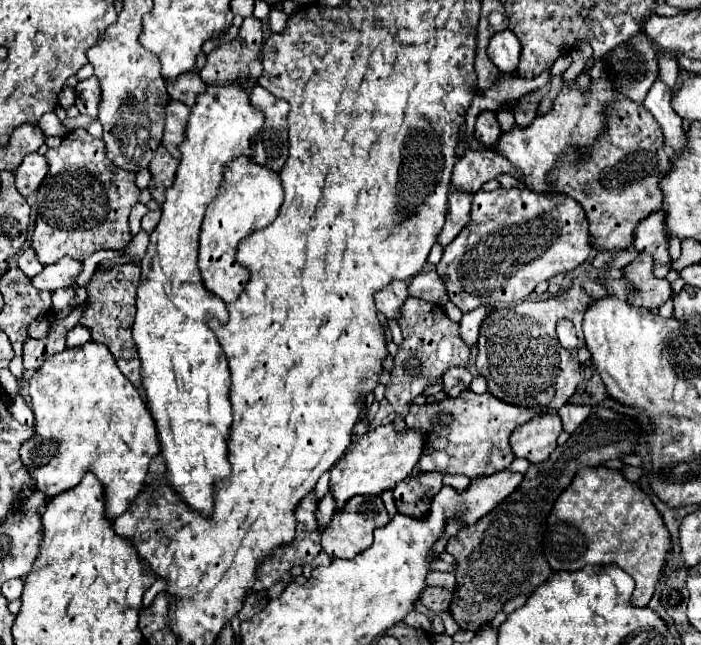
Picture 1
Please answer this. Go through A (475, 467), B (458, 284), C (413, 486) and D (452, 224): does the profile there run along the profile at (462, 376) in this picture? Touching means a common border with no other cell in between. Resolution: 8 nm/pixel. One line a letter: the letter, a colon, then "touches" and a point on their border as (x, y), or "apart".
A: touches (459, 394)
B: apart
C: apart
D: apart

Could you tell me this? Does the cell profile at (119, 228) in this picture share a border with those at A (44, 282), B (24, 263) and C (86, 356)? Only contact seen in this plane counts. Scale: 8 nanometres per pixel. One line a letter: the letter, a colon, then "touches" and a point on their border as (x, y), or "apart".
A: touches (62, 257)
B: touches (36, 257)
C: apart

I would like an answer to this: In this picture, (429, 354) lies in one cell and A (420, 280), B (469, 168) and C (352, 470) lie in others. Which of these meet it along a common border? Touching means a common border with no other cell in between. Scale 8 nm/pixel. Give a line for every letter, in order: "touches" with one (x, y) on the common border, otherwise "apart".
A: touches (425, 300)
B: apart
C: touches (397, 430)

